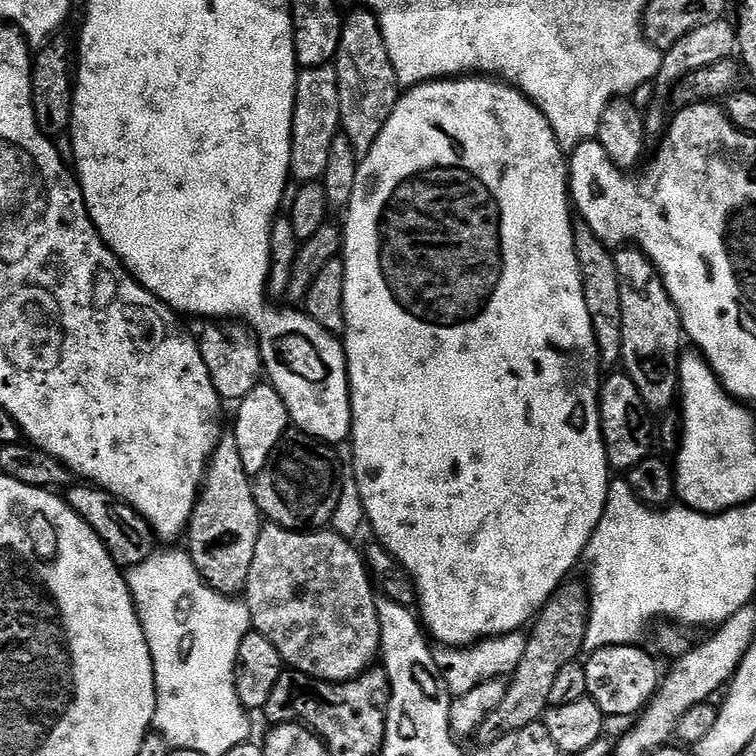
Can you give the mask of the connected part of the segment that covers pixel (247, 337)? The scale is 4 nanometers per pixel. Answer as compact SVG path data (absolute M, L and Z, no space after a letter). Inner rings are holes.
M227 319L205 325L205 328L198 332L198 343L202 362L206 362L206 370L210 370L210 382L214 382L214 390L218 390L221 401L244 400L250 390L260 385L265 375L264 359L255 332L238 320Z

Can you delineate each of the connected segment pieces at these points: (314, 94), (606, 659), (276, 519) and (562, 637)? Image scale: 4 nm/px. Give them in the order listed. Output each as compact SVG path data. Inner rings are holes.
M323 64L321 68L300 68L296 77L296 101L292 119L291 179L300 184L323 181L326 162L330 158L330 146L341 132L338 74L335 67Z
M635 643L611 644L591 653L583 661L586 670L587 695L597 703L605 717L635 717L647 708L656 694L656 689L660 687L662 668L656 665L657 657L647 647L646 649L636 647L640 646Z
M285 432L276 449L270 454L266 466L254 477L252 489L261 517L283 528L293 528L296 532L327 529L334 518L334 510L338 510L338 498L342 498L344 485L345 465L340 464L336 452L337 449L333 445L325 444L323 440L318 440L306 432Z
M572 583L557 588L535 617L532 633L522 644L523 656L508 680L506 698L502 698L501 704L486 714L479 728L481 745L493 744L514 730L522 730L522 726L537 723L550 707L550 690L562 666L573 663L583 653L588 625L588 594L583 583Z

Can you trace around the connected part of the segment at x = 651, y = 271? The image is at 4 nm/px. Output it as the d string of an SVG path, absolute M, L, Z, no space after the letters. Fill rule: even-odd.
M624 246L615 253L618 294L622 294L623 371L638 386L642 402L653 413L675 405L680 386L680 340L685 339L680 312L674 306L652 259L641 248Z

